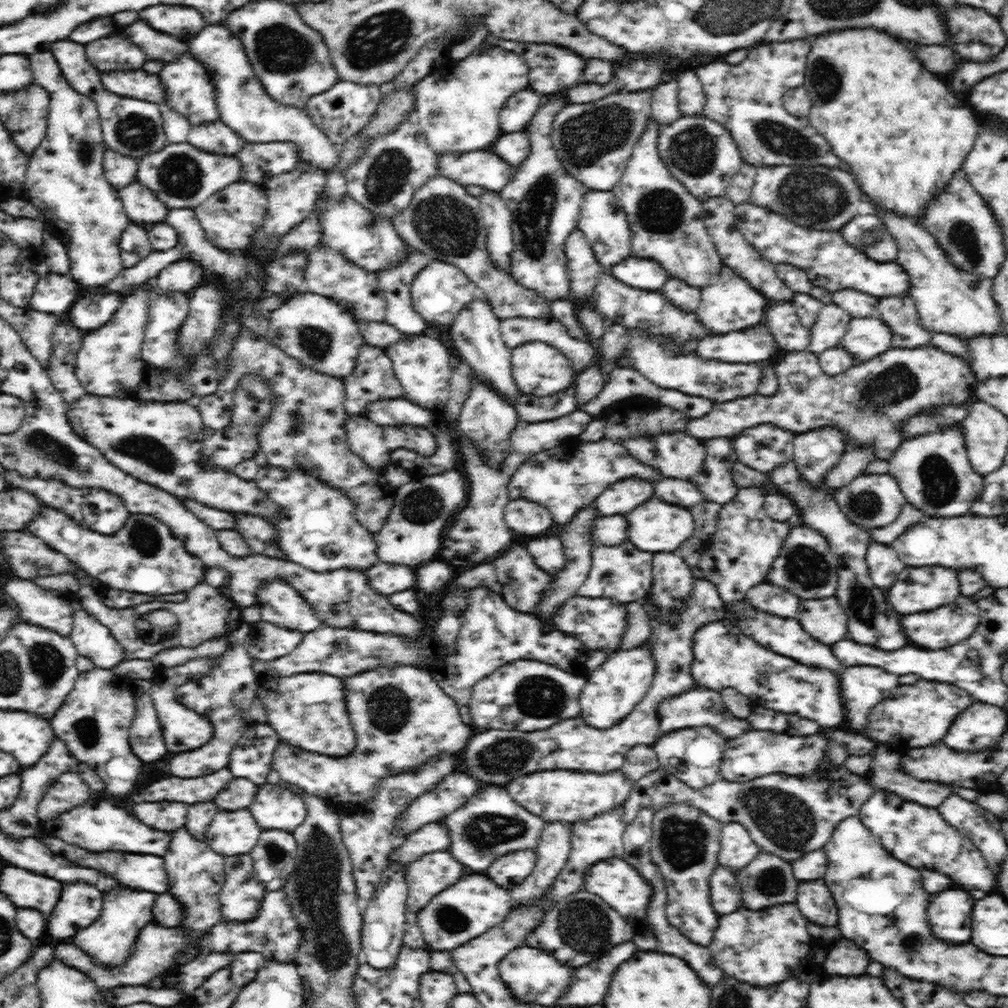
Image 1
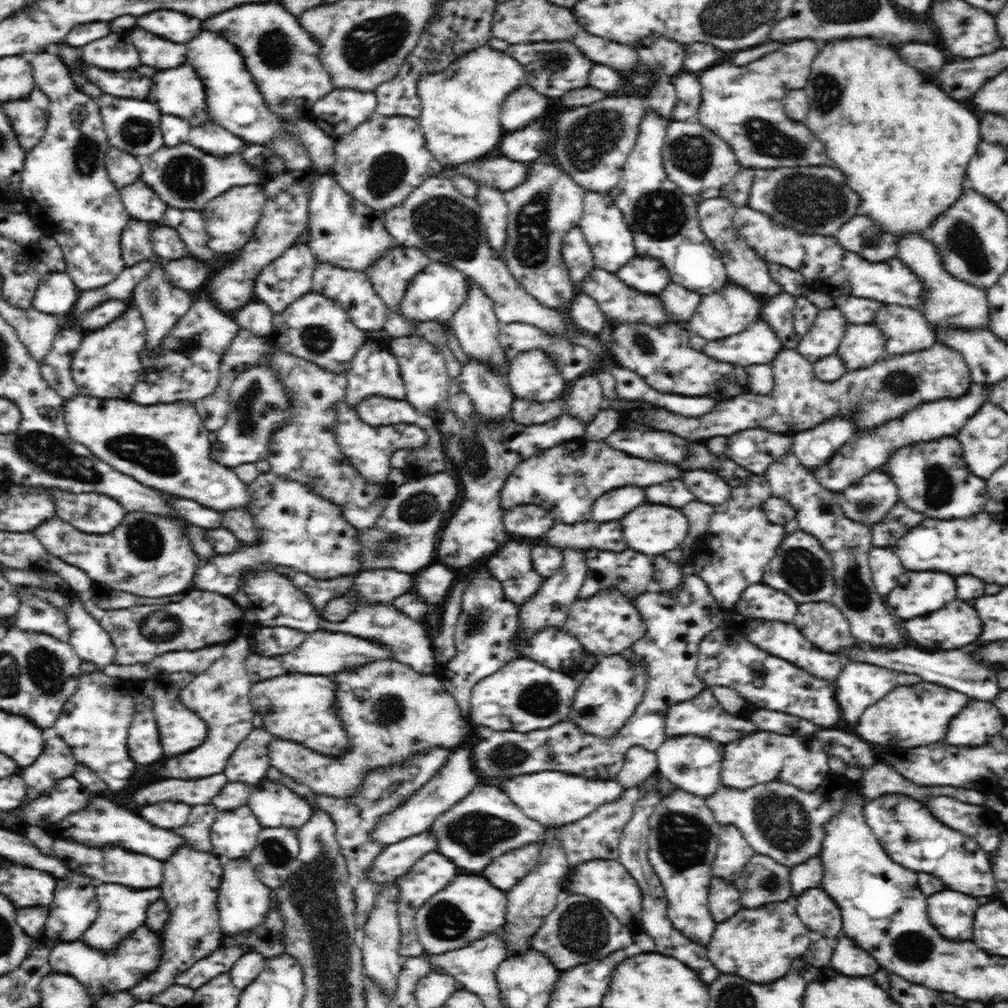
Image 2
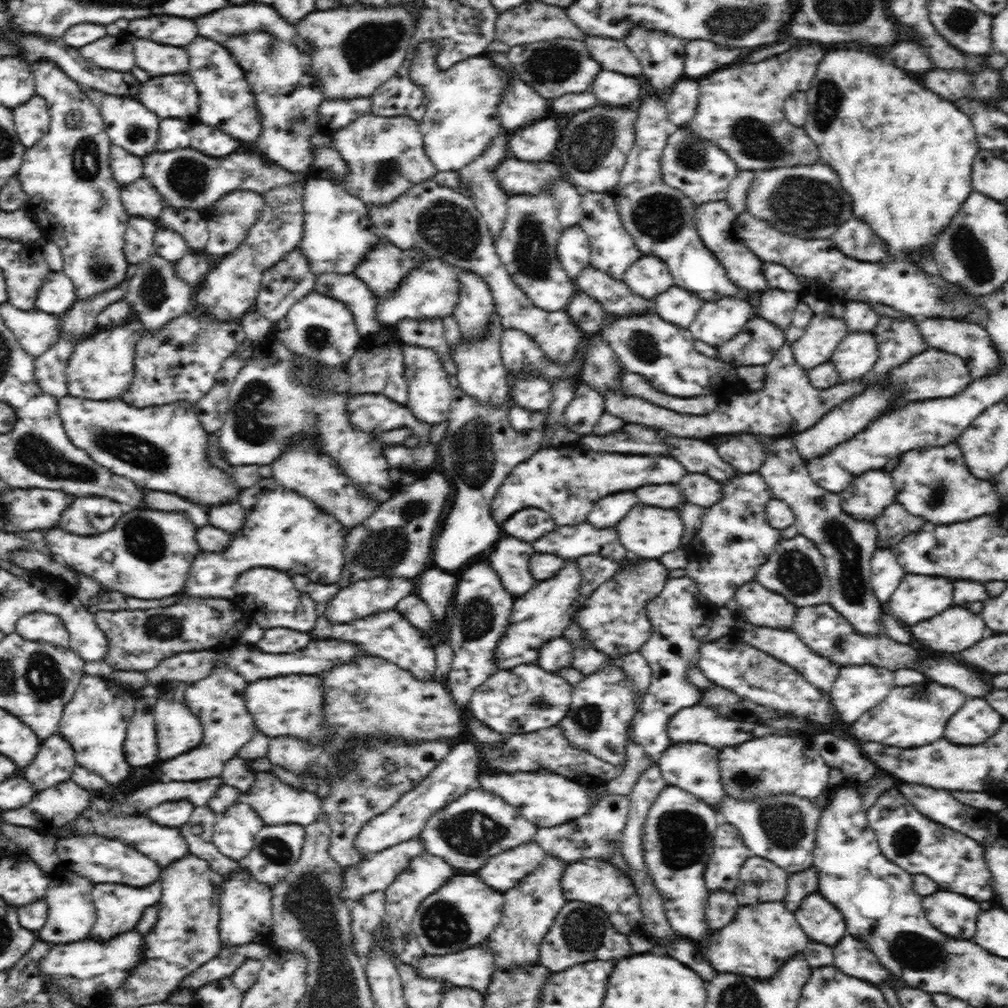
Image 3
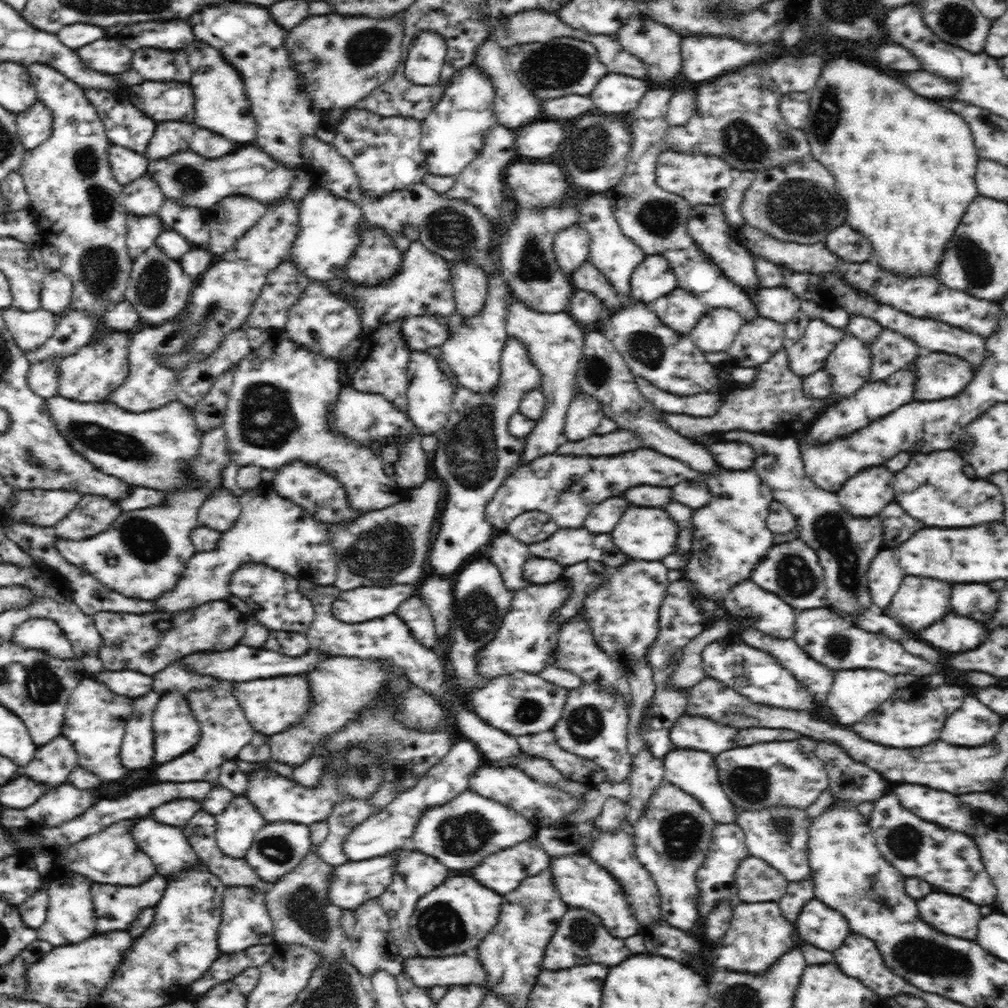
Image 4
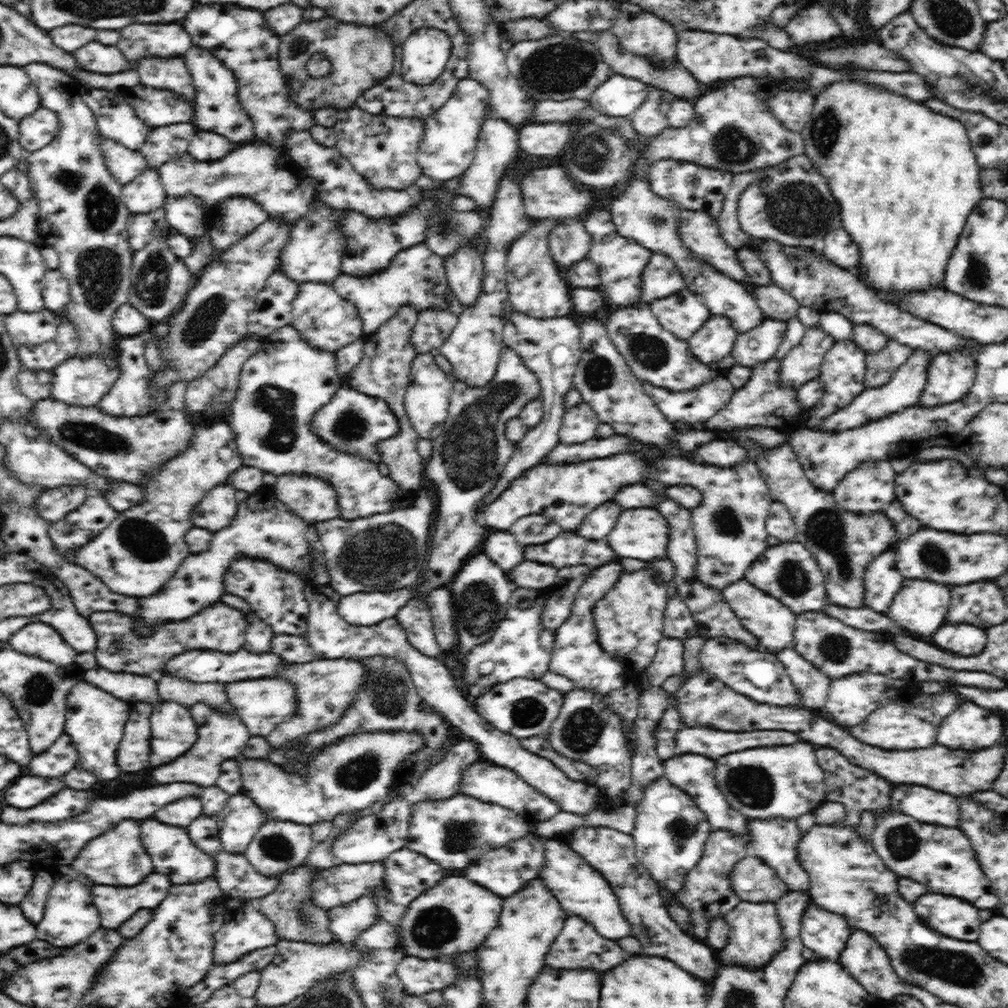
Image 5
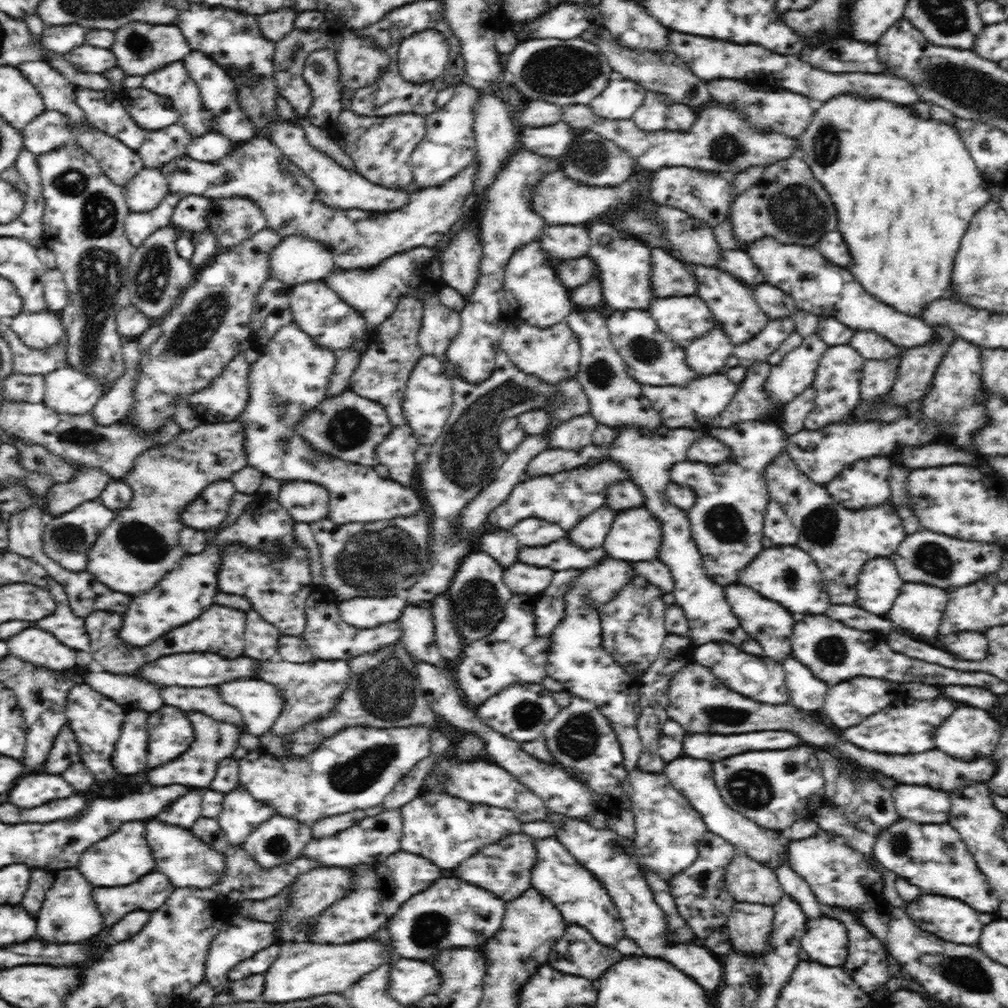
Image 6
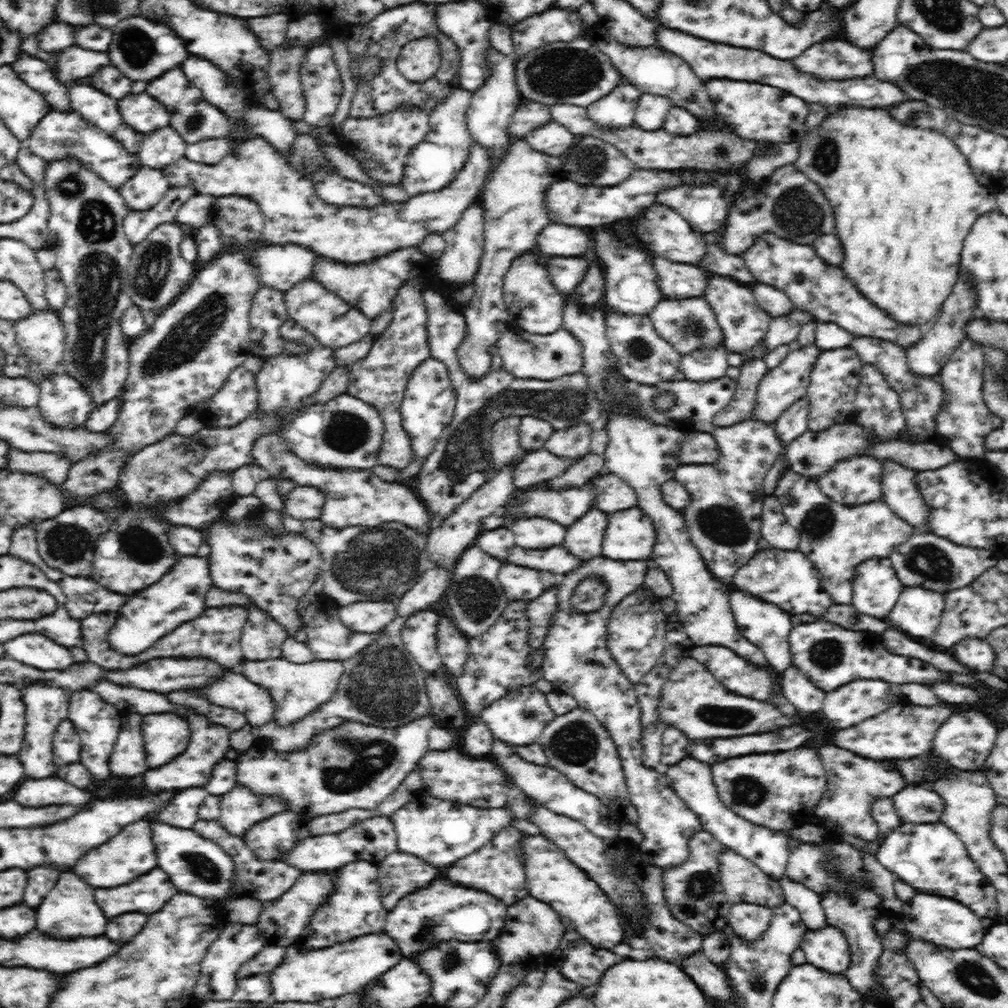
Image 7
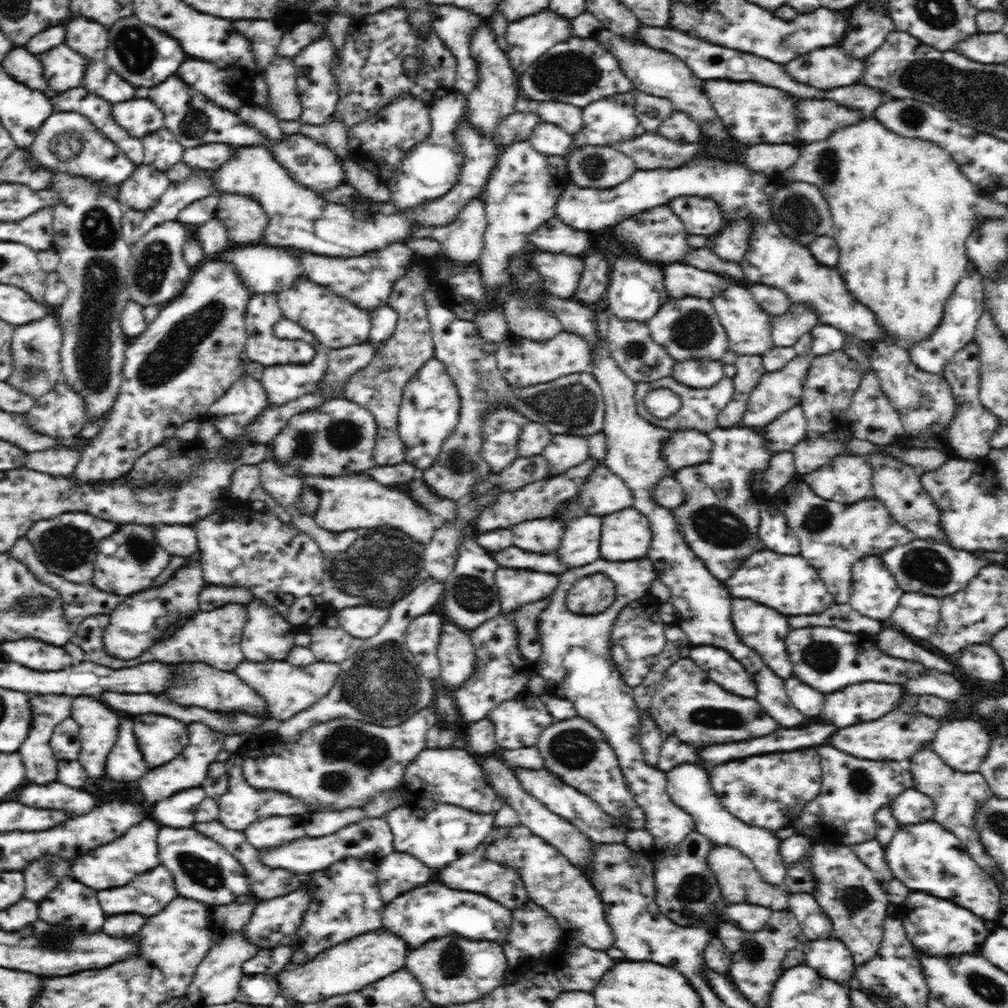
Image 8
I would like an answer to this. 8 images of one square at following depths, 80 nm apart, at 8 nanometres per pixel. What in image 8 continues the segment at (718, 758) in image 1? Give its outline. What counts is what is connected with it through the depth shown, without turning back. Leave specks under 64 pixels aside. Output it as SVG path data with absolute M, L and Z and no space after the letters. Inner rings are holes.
M679 764L672 770L665 772L667 778L666 790L669 798L675 805L680 806L694 819L695 831L706 835L714 845L728 845L738 849L754 863L755 869L760 873L764 881L772 885L783 885L784 877L787 875L787 868L782 863L779 847L780 840L776 838L773 831L748 825L737 819L722 803L719 796L712 788L709 774L704 767L696 764Z

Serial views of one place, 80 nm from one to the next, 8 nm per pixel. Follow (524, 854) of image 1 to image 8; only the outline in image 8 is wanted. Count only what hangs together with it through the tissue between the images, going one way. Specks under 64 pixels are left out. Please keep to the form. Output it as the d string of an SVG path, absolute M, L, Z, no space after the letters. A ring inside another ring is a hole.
M495 827L488 834L487 839L482 845L476 846L471 852L452 862L452 866L444 866L444 870L438 872L440 882L446 882L446 886L456 886L456 890L476 890L476 894L488 894L486 897L494 898L494 901L503 904L512 911L528 902L528 891L516 870L506 865L500 865L500 862L490 861L488 858L484 860L486 846L490 846L494 840L504 838L506 834L508 834L506 827Z

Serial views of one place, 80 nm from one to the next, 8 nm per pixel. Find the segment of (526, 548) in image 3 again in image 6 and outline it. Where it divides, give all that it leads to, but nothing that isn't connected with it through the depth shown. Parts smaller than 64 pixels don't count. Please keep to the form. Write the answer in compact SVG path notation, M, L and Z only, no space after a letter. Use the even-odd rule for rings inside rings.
M498 529L484 535L478 535L478 550L492 556L501 565L512 565L518 556L518 542L512 532Z

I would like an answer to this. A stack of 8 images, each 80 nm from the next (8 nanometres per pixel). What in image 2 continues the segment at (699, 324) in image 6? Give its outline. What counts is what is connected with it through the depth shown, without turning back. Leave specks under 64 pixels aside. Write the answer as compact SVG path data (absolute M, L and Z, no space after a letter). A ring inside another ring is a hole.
M670 283L659 295L660 303L664 308L664 313L678 325L690 323L696 307L700 304L702 297L696 293L676 283Z

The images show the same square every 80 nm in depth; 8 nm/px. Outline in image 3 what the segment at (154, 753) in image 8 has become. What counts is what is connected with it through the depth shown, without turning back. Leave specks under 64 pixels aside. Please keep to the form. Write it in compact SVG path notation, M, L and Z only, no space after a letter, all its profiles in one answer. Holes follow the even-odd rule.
M164 684L154 706L158 732L158 758L170 760L202 742L202 724L184 706L186 684Z

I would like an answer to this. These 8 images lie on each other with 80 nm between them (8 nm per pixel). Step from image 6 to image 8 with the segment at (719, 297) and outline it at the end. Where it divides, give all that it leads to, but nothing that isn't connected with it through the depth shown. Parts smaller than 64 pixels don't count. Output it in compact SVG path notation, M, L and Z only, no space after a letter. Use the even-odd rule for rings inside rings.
M747 284L729 286L723 294L711 298L712 304L718 313L720 323L728 335L729 349L739 355L758 355L773 349L775 345L771 337L771 320L773 316L760 308L752 296Z

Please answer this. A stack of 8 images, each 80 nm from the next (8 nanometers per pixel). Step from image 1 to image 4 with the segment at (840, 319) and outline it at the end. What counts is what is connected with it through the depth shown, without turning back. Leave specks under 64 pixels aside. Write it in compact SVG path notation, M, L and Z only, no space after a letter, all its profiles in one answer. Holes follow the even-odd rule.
M823 320L809 322L803 337L788 348L788 367L804 378L822 369L834 346L847 334Z

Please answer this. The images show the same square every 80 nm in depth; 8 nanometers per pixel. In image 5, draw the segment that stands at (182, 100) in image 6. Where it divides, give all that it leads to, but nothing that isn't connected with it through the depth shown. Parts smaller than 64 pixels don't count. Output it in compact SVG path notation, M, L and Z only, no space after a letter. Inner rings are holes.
M183 58L144 60L138 66L138 74L142 86L175 92L180 98L192 104L193 114L196 114L194 80Z

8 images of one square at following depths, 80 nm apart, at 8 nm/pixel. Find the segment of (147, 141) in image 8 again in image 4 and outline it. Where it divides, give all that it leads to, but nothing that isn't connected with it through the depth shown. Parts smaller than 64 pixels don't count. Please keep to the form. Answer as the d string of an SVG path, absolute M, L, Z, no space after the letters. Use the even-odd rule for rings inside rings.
M182 122L158 123L155 134L152 134L151 142L148 142L147 150L144 150L148 162L152 159L164 159L188 149L195 130L194 124Z

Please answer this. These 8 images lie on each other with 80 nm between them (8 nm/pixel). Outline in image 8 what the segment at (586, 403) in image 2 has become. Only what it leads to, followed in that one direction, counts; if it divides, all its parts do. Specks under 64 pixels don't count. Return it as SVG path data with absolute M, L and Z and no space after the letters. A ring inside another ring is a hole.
M553 435L550 444L543 450L542 457L548 465L548 473L555 477L588 459L588 443L584 437Z

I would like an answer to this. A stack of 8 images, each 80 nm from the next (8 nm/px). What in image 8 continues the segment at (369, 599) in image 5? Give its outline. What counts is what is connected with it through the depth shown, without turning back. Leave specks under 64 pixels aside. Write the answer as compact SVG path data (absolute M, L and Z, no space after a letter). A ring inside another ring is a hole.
M376 605L346 607L336 614L336 623L342 630L362 640L378 634L387 620L388 608Z

